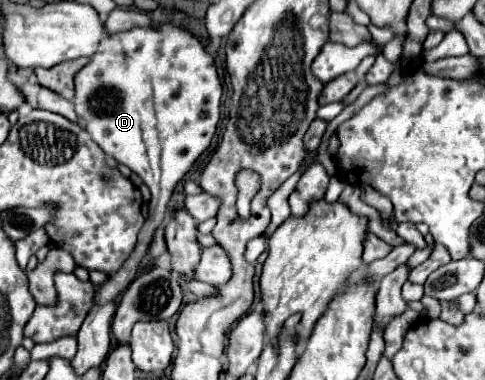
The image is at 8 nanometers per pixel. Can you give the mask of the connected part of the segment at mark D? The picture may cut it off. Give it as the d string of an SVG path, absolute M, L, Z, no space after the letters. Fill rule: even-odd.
M162 25L156 29L130 29L128 33L110 35L108 41L102 41L100 51L90 57L90 63L80 73L76 73L74 81L76 81L76 97L74 97L76 115L82 119L84 129L90 133L92 141L98 143L106 155L112 155L118 163L124 163L134 173L138 173L152 193L148 219L138 233L138 245L126 259L126 263L120 267L120 271L116 271L96 291L94 301L104 303L118 299L120 293L124 293L130 281L138 275L138 269L148 253L156 229L162 227L166 221L168 201L172 197L176 183L186 175L192 163L210 145L220 119L222 85L218 81L212 55L204 51L202 43L194 35L174 25Z

